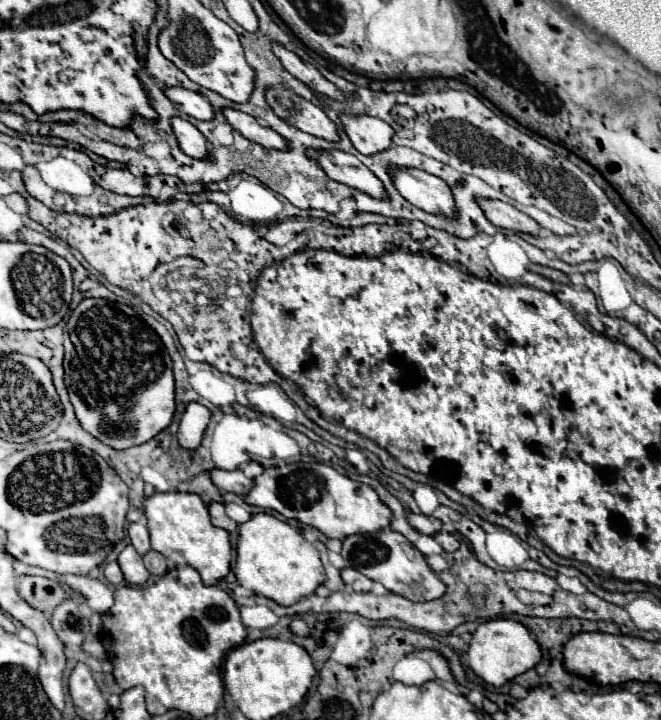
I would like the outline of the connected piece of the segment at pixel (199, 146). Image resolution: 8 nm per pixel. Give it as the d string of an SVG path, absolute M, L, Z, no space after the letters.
M173 117L171 119L171 129L173 129L173 135L179 143L179 149L193 157L193 159L205 159L209 157L209 151L207 151L207 141L205 137L187 121L179 119L179 117Z

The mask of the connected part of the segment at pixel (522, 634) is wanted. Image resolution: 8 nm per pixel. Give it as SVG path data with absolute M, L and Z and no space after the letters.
M491 619L481 623L473 633L467 649L469 669L483 683L493 687L501 687L509 683L513 677L529 671L539 663L539 659L541 659L541 649L533 639L533 635L529 635L529 629L511 619Z

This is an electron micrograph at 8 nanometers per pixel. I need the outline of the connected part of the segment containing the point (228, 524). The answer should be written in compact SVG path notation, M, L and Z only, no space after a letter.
M209 503L209 515L211 515L211 523L215 527L221 527L221 529L225 529L229 533L233 533L237 529L237 523L227 517L223 503Z

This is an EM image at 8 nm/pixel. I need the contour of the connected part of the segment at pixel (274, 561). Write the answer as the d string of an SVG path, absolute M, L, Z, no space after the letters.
M257 513L247 523L239 525L237 565L233 573L237 583L245 589L285 607L309 597L321 583L325 583L319 551L301 537L299 529L269 513Z

